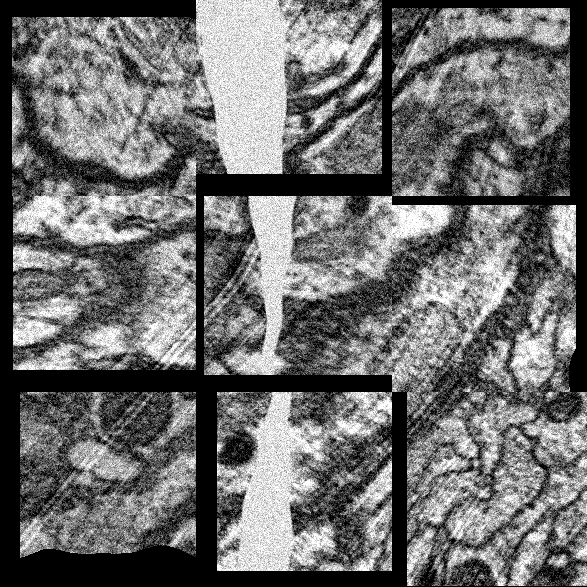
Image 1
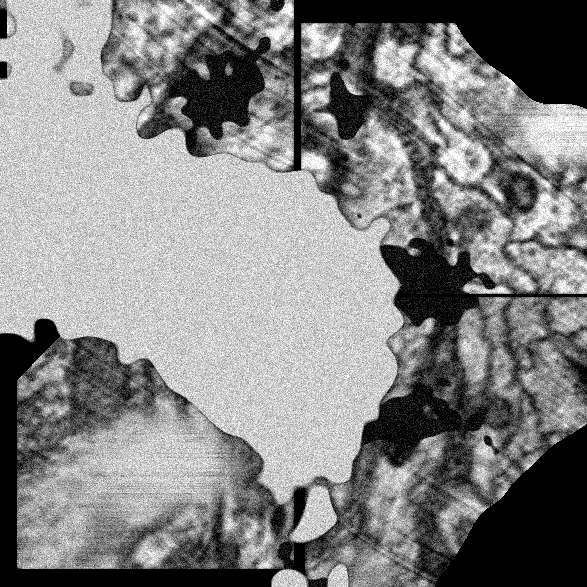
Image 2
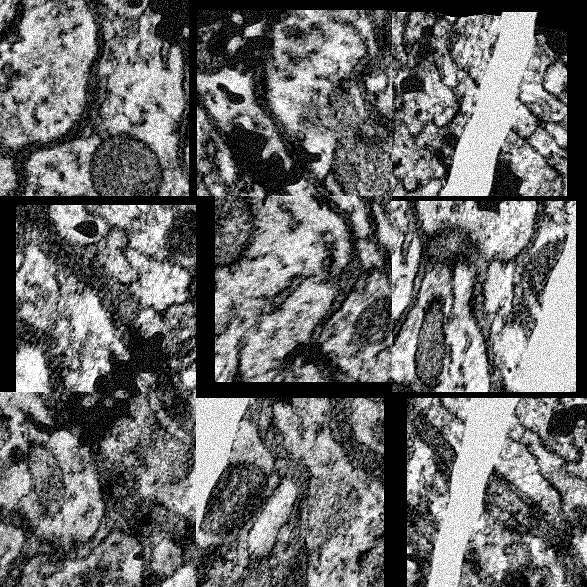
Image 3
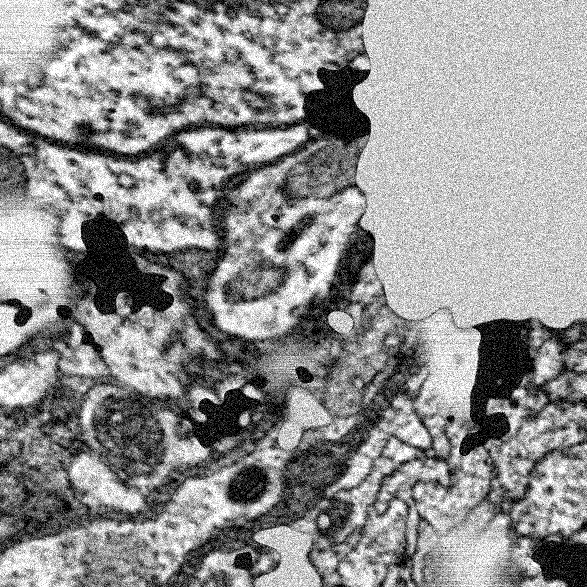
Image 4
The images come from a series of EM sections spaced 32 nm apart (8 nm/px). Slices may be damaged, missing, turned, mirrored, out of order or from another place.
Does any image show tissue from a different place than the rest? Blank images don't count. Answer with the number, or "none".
none

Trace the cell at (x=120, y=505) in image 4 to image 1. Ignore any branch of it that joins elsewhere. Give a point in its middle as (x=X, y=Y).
(x=88, y=455)

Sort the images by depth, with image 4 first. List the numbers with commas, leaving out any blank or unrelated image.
4, 2, 1, 3

